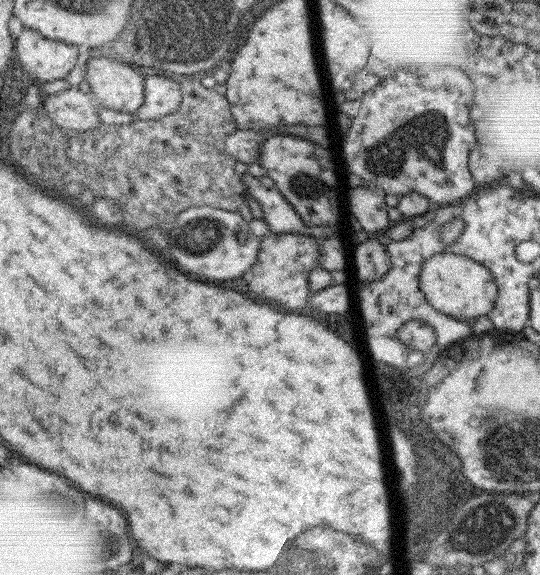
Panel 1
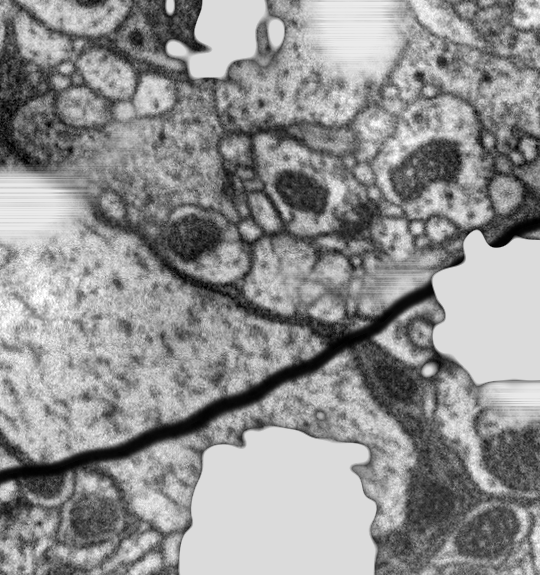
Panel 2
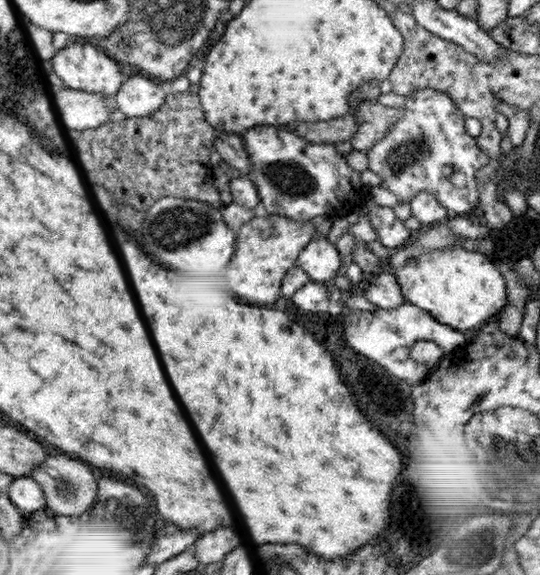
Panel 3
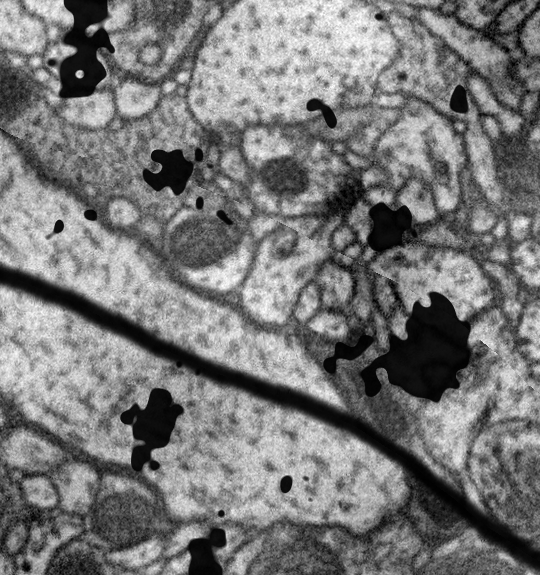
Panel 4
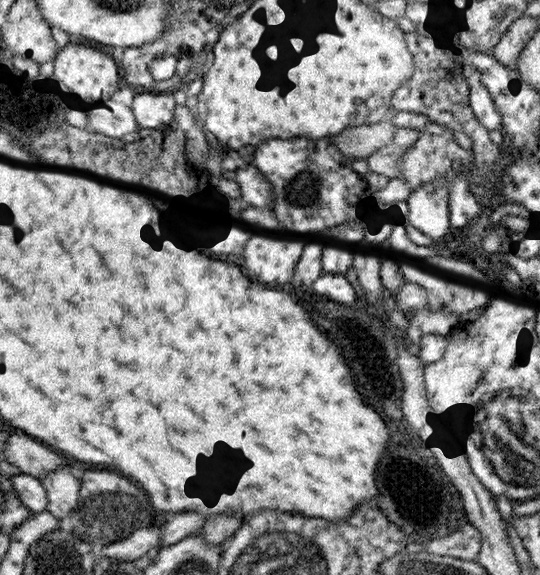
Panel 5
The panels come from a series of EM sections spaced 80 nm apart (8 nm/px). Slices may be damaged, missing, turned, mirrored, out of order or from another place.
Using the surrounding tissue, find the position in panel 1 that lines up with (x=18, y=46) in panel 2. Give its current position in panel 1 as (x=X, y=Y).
(x=21, y=52)

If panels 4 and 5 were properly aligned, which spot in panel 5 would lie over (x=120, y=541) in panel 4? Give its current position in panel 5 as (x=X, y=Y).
(x=103, y=540)

